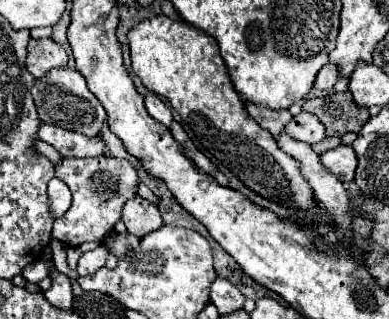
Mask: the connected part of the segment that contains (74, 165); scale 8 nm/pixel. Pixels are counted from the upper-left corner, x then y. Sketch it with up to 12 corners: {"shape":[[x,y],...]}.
{"shape":[[128,159],[54,163],[72,207],[54,221],[66,247],[102,241],[138,193]]}

